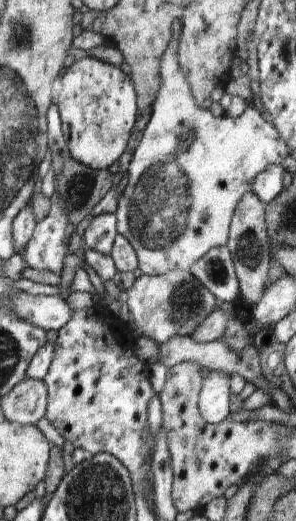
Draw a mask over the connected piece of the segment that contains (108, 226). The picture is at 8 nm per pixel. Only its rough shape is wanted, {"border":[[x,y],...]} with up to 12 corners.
{"border":[[114,213],[93,217],[85,230],[90,250],[109,255],[117,234]]}

